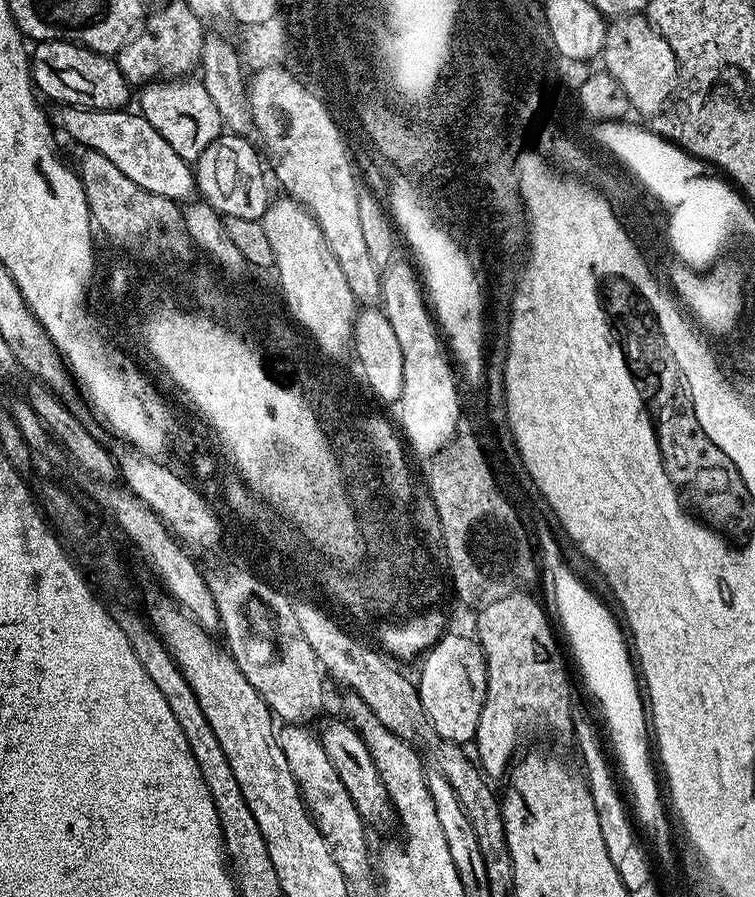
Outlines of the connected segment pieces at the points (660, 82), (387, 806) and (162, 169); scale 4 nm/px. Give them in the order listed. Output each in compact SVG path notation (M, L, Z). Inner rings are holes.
M644 14L617 16L608 24L602 53L603 67L618 82L629 105L640 112L660 112L668 104L678 80L676 55L663 31Z
M342 718L341 720L328 720L323 724L321 730L318 730L318 735L327 758L333 763L365 825L371 829L374 827L380 830L391 825L393 827L398 817L389 797L389 791L386 790L381 775L378 774L378 768L374 765L374 760L366 748L365 742L351 723Z
M68 105L59 107L53 113L53 125L62 128L74 141L84 145L85 149L109 158L132 182L137 182L148 193L158 194L168 200L186 202L197 193L196 177L193 167L175 153L170 142L163 138L158 130L147 122L138 112L125 109L114 111L94 111L74 108Z

